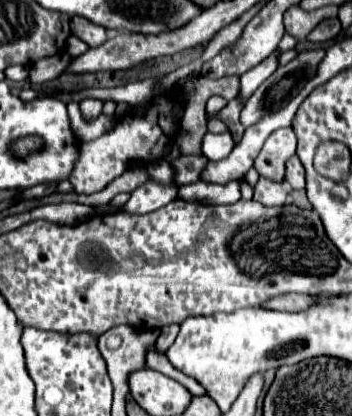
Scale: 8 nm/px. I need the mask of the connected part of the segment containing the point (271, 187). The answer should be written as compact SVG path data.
M259 177L257 185L255 185L255 195L253 199L263 203L265 207L277 207L277 205L285 205L287 199L287 187L279 181L267 179L267 177Z

